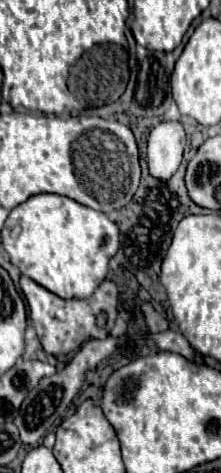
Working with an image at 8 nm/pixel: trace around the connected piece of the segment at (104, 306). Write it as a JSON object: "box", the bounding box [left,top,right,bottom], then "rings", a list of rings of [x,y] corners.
{"box":[20,276,118,356],"rings":[[[28,276],[20,278],[20,288],[22,288],[22,292],[28,300],[30,318],[34,322],[36,334],[38,334],[46,354],[62,356],[62,354],[68,354],[68,352],[76,352],[84,344],[84,340],[88,340],[88,338],[106,338],[106,336],[110,336],[110,330],[114,328],[114,320],[118,316],[118,310],[116,310],[118,288],[110,280],[104,280],[96,288],[96,292],[86,300],[58,298],[56,294],[48,292],[46,288],[36,284]]]}

